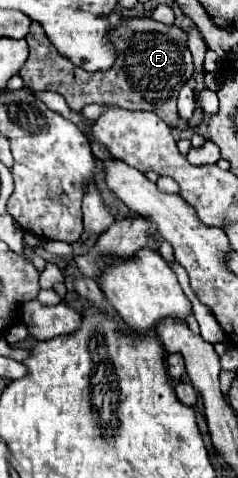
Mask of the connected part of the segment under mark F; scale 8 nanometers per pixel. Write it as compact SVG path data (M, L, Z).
M122 17L122 21L108 31L108 41L116 47L116 61L108 71L84 71L82 67L76 67L70 59L58 53L58 49L46 39L46 33L40 23L32 23L30 33L26 35L26 41L30 45L30 57L20 69L20 77L24 79L24 87L28 87L32 93L40 91L56 91L68 99L68 105L76 111L80 111L88 103L106 103L106 105L118 105L118 107L136 107L142 111L156 113L170 129L176 129L178 123L178 111L176 111L176 99L180 93L180 87L194 75L194 63L192 55L186 47L186 33L178 29L176 25L164 25L148 17Z

